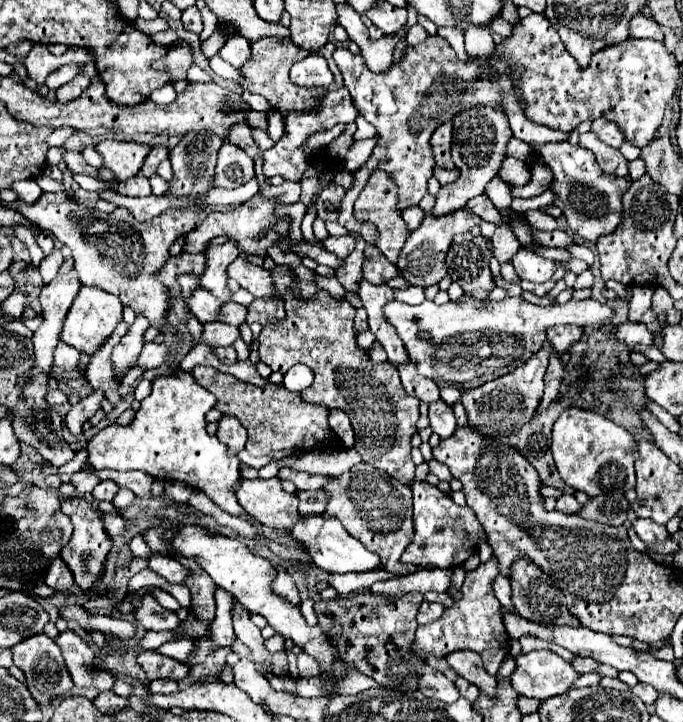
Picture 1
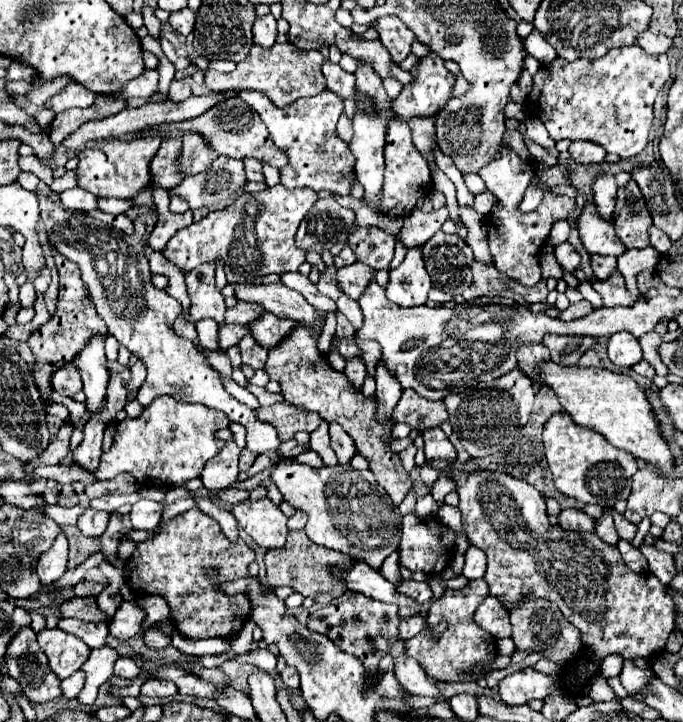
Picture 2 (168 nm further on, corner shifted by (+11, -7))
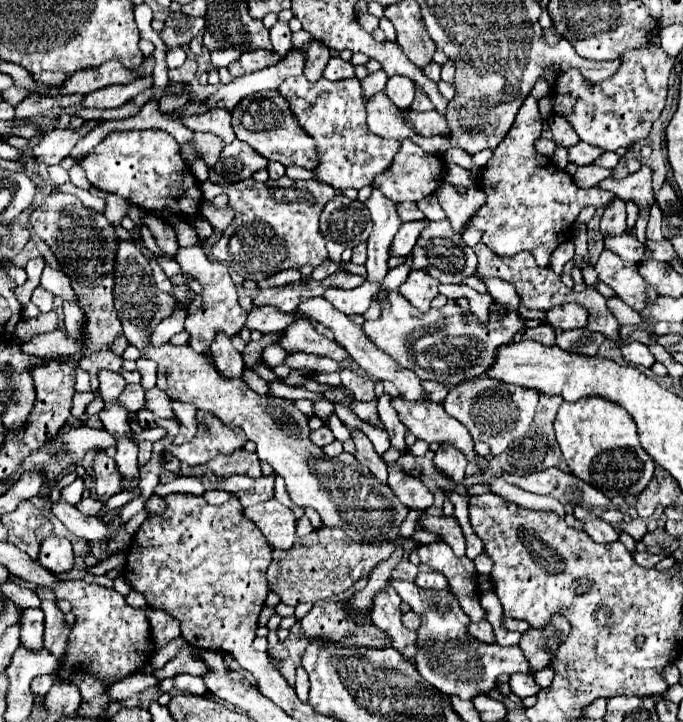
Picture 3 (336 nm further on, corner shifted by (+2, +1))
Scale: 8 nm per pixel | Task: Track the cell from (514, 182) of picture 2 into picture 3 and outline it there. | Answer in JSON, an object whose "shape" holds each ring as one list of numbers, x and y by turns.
{"shape":[[529,96,519,112,517,118,509,130,509,134,503,138,503,142,495,148,493,158,487,162,487,166,481,170,481,178,479,178,479,186,485,190,487,194,487,202,485,206,475,214,473,218,473,226,483,230,483,238,481,242,491,248,495,254,499,256,515,256,517,252,531,252,535,262,539,266,549,266,549,258,551,252,567,240,569,232,571,232,571,224,575,222,577,214,585,208,585,206,605,206,609,204,615,194,599,190,599,188,579,188,573,178,565,172,559,170,551,158,539,154,533,146,533,142,541,136,543,132,543,116,537,110,537,100,533,96]]}

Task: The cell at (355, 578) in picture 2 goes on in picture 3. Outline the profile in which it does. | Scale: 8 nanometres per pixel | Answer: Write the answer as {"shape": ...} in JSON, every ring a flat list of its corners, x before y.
{"shape":[[389,580,389,586,407,602,413,612,421,616,419,634,419,652,417,652,417,670,419,674,443,694,455,694,461,700,471,700,477,694,487,694,501,674,525,672,531,674,531,664,523,656,519,646,499,646,499,644,481,644,467,634,469,616,461,610,459,600,449,590,423,590,413,582]]}

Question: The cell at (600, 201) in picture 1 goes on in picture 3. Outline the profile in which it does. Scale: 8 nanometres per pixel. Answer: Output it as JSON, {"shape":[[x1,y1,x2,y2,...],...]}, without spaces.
{"shape":[[619,234,619,236,607,236,605,238,605,248,615,252,617,256,621,256,623,260,629,262,641,262,641,252,643,252,643,244,635,238,635,234]]}

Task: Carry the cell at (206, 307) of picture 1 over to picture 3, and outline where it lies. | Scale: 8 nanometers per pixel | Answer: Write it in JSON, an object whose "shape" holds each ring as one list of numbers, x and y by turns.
{"shape":[[219,332,211,344,211,356,215,360,215,366,221,374,231,376,231,378,241,378,243,374,243,358,241,354,233,348,231,338,225,336,223,332]]}

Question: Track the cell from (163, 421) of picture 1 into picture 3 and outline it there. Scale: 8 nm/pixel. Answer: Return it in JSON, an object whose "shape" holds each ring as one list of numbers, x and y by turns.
{"shape":[[197,410,195,438,179,446,169,444,161,454,175,456,189,466,199,466,213,460,219,454,229,454,237,448,243,448,245,442,247,442,247,436,241,428,231,428,227,424,221,424,221,420,211,412]]}

